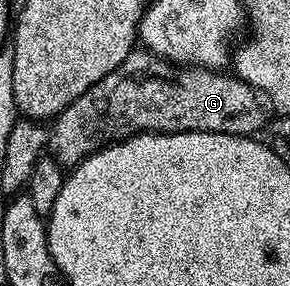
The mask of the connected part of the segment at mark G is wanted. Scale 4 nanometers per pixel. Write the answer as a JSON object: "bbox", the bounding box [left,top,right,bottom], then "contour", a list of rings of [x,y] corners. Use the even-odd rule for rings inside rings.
{"bbox":[49,47,273,167],"contour":[[[142,47],[132,49],[117,71],[109,71],[101,83],[93,83],[85,95],[81,95],[65,112],[54,118],[49,129],[50,156],[59,166],[74,167],[98,149],[114,145],[126,137],[135,137],[138,133],[235,133],[239,137],[249,137],[258,134],[258,129],[265,128],[267,120],[273,117],[267,94],[261,89],[254,89],[240,77],[223,71],[187,67],[180,72],[183,74],[179,81],[174,81],[167,77],[171,72],[172,66],[157,54]]]}

